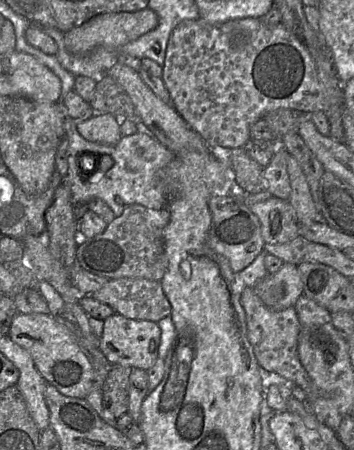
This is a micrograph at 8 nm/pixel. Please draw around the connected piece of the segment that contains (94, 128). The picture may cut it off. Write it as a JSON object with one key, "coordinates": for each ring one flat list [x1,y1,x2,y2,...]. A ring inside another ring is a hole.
{"coordinates":[[94,113,87,120,77,123,80,135,88,141,115,145,122,137,120,119,110,113]]}

